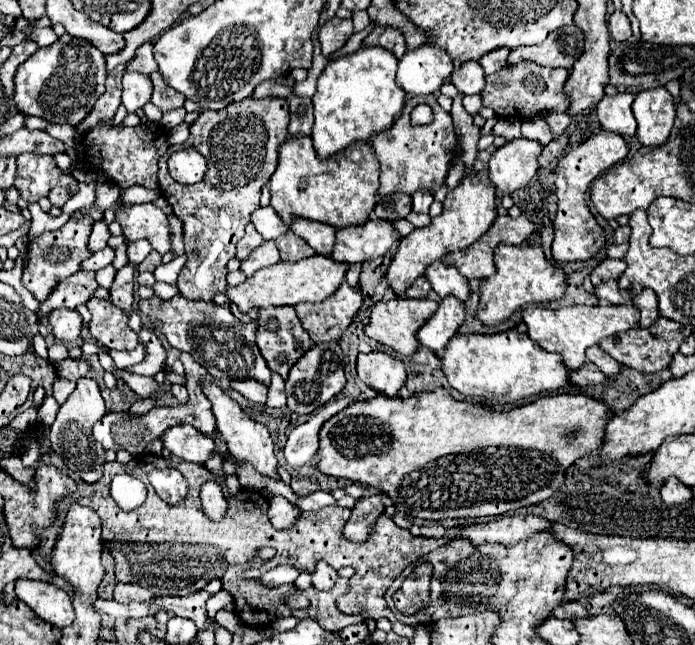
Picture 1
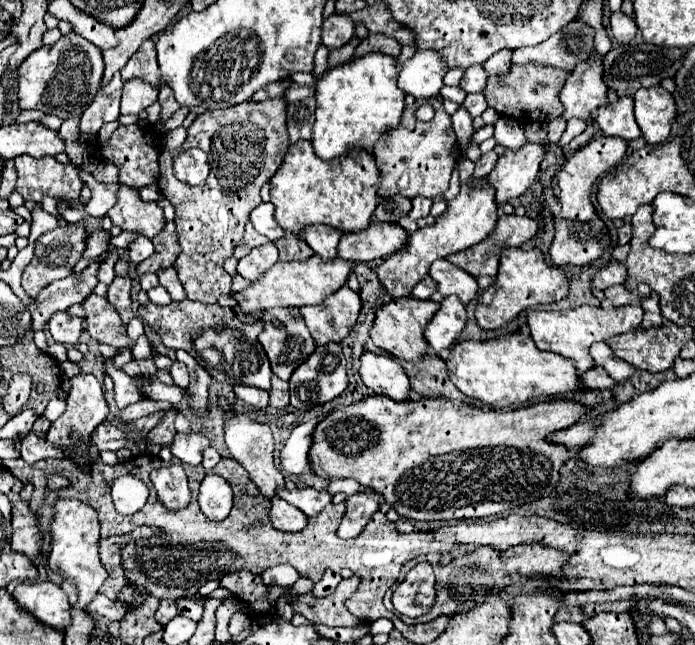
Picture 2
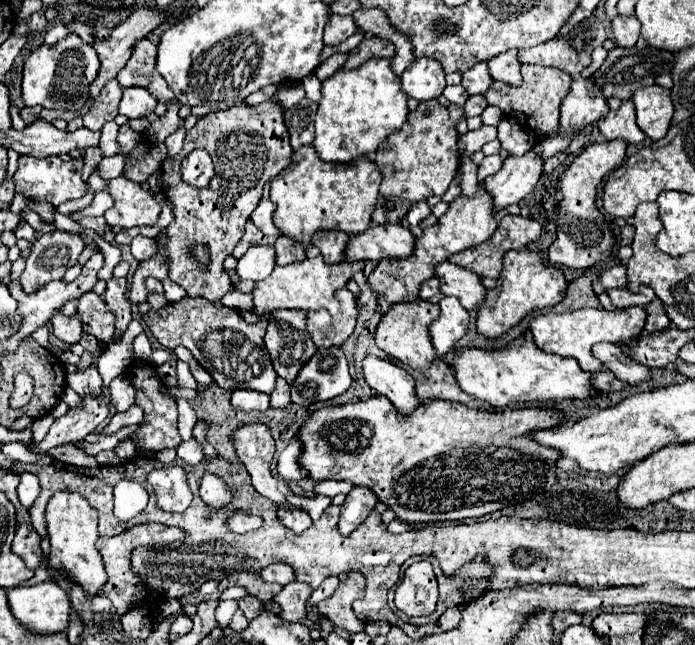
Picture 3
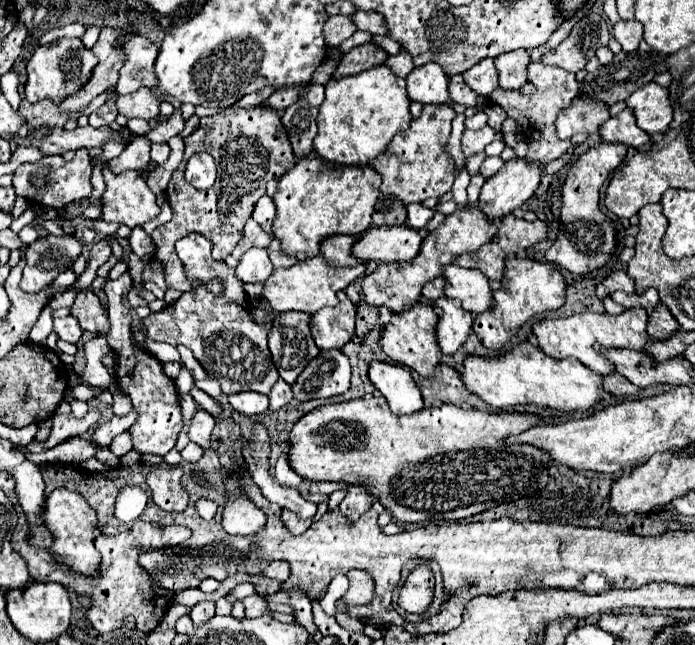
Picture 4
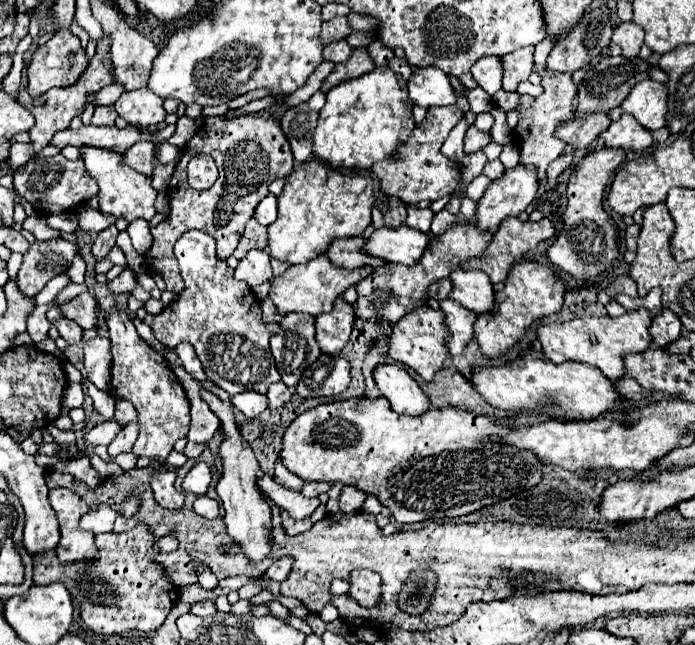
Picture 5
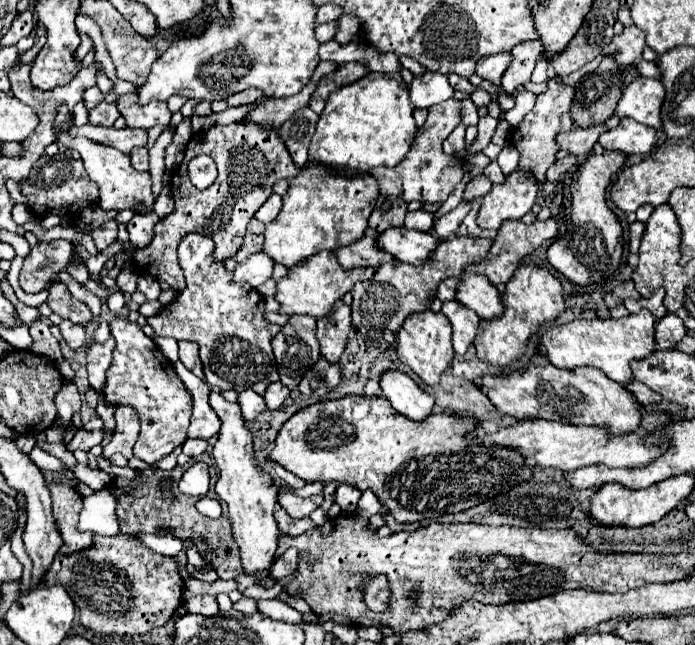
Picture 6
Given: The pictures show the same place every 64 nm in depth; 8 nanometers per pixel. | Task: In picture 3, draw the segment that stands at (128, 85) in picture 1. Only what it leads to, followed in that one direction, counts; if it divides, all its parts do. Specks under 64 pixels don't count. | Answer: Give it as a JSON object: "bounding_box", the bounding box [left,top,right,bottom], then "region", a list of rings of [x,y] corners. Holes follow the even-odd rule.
{"bounding_box":[120,88,156,118],"region":[[[130,88],[120,100],[120,114],[126,118],[146,118],[154,114],[156,98],[146,88]]]}

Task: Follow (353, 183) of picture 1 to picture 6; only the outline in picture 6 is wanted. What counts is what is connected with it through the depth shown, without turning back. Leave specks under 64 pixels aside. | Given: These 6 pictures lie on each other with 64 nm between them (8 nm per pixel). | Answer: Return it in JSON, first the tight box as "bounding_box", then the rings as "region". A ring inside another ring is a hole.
{"bounding_box":[264,164,378,268],"region":[[[308,164],[290,180],[290,190],[284,196],[284,206],[278,218],[266,224],[264,252],[274,262],[292,268],[320,250],[334,252],[354,244],[368,228],[368,216],[376,198],[378,184],[370,174],[350,178],[340,172],[328,172],[328,168],[320,164]]]}

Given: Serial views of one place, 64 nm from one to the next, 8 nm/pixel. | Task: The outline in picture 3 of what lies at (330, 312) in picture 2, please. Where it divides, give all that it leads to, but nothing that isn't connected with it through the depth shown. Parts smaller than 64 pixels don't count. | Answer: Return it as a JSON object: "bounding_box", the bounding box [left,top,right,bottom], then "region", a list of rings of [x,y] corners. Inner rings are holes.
{"bounding_box":[308,288,358,348],"region":[[[342,288],[336,292],[336,298],[340,302],[340,312],[332,316],[328,310],[312,310],[308,314],[308,332],[316,346],[330,348],[330,346],[342,346],[348,336],[354,332],[358,306],[354,296],[348,288]]]}

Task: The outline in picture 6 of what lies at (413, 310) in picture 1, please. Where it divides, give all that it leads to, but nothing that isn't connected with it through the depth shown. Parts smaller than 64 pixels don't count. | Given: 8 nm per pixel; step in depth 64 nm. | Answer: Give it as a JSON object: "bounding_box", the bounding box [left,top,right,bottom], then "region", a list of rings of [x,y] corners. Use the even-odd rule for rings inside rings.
{"bounding_box":[396,312,454,386],"region":[[[420,312],[414,316],[408,316],[400,332],[396,334],[398,342],[398,358],[402,364],[406,364],[414,374],[418,374],[428,386],[436,386],[440,382],[440,374],[450,368],[454,360],[454,348],[452,348],[452,328],[448,324],[448,318],[442,312]]]}

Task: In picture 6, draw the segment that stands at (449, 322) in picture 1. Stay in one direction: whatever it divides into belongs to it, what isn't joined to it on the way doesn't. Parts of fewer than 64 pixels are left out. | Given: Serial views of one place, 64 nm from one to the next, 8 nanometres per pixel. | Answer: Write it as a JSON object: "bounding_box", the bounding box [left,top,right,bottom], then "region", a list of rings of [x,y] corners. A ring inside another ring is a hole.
{"bounding_box":[442,300,480,354],"region":[[[456,300],[444,302],[442,314],[452,324],[454,352],[456,354],[464,354],[468,350],[468,346],[472,344],[474,336],[476,336],[476,330],[478,330],[478,324],[480,324],[480,316],[476,312],[472,312],[470,308],[460,306]]]}

